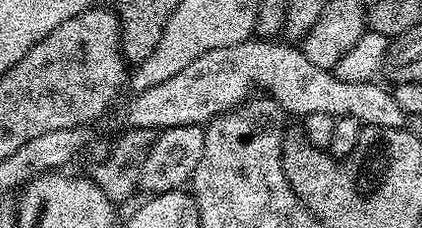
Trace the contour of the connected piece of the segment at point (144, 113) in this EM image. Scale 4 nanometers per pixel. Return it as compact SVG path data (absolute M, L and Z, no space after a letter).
M249 39L231 45L230 47L218 47L214 51L206 51L206 55L198 55L190 67L178 71L174 79L166 79L166 83L160 83L149 89L141 89L120 109L121 126L124 129L154 129L163 131L182 127L183 125L207 126L218 115L229 113L231 109L241 105L253 96L257 91L272 97L284 108L285 114L292 113L297 119L303 119L310 115L330 115L334 118L353 117L360 121L361 126L373 125L374 127L405 128L406 114L402 107L394 100L392 89L380 86L379 80L366 83L346 83L338 79L335 72L314 67L310 59L306 59L303 48L292 43L283 43L276 39Z

